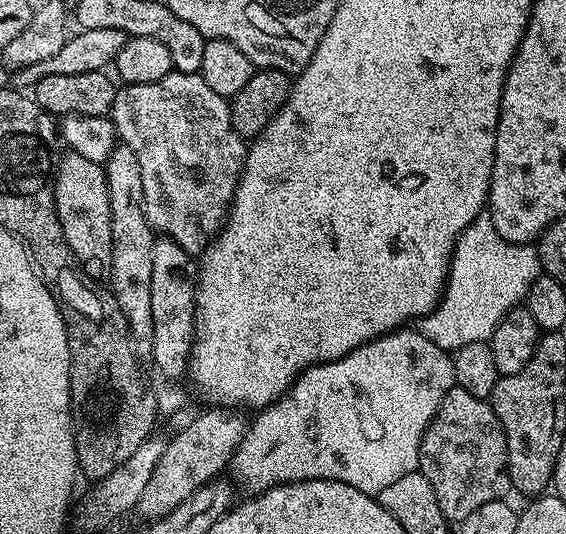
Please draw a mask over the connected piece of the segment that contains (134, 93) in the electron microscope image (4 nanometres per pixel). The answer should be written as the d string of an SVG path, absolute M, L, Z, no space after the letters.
M171 72L163 79L156 80L155 83L119 85L108 117L114 124L114 130L119 136L121 145L132 148L132 152L136 152L136 160L140 160L140 180L144 180L144 212L150 229L154 231L155 235L170 238L176 244L180 244L180 248L184 248L184 252L188 252L192 256L201 255L202 251L217 238L218 231L222 229L228 217L228 211L234 200L234 189L238 186L238 177L242 175L242 165L246 162L248 146L232 128L229 101L216 96L216 92L212 92L212 88L208 88L208 84L204 84L201 73L180 74Z

